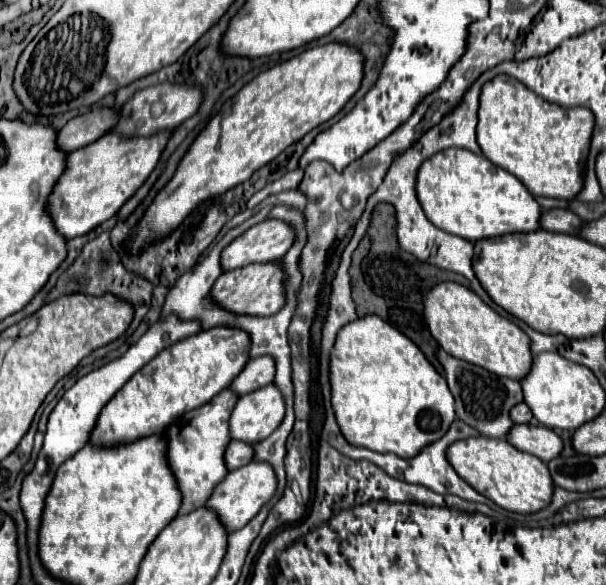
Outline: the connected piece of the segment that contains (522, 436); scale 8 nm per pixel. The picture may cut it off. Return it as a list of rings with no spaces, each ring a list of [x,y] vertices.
[[[515,424],[507,436],[507,440],[523,452],[529,452],[543,462],[557,458],[563,450],[563,440],[545,426],[531,426],[531,424]]]

